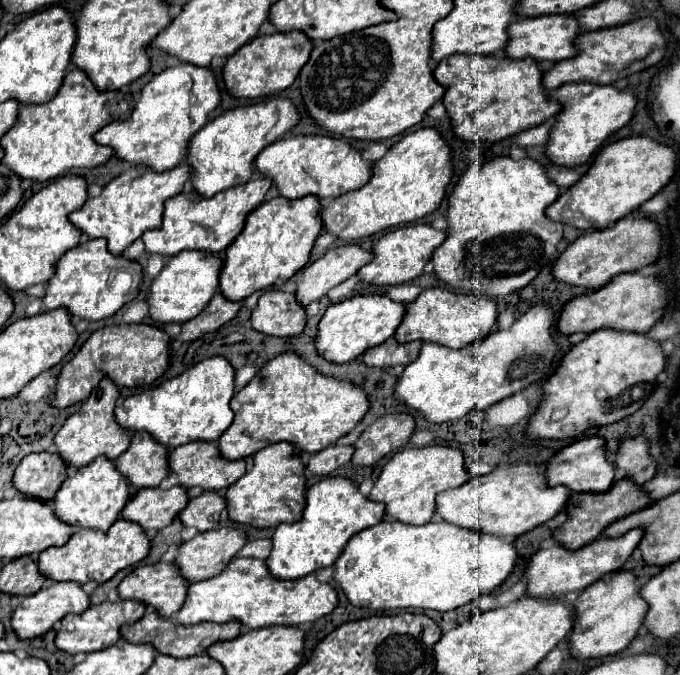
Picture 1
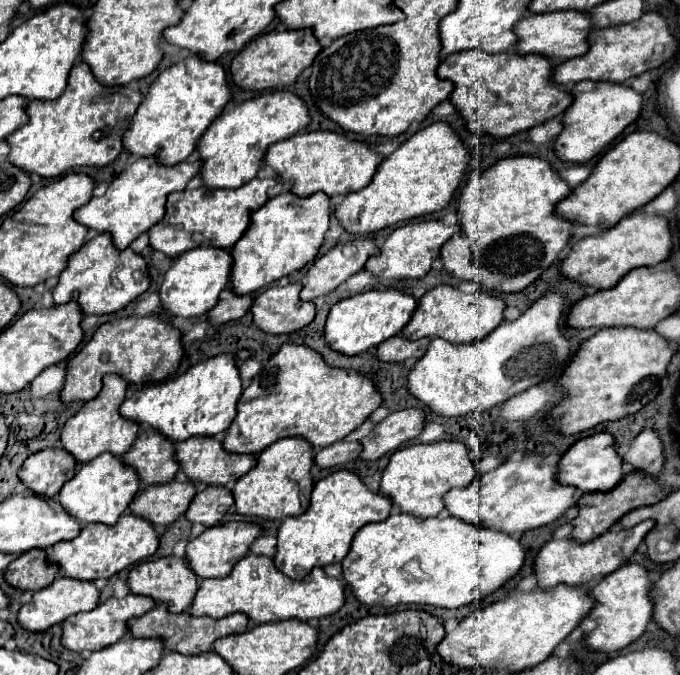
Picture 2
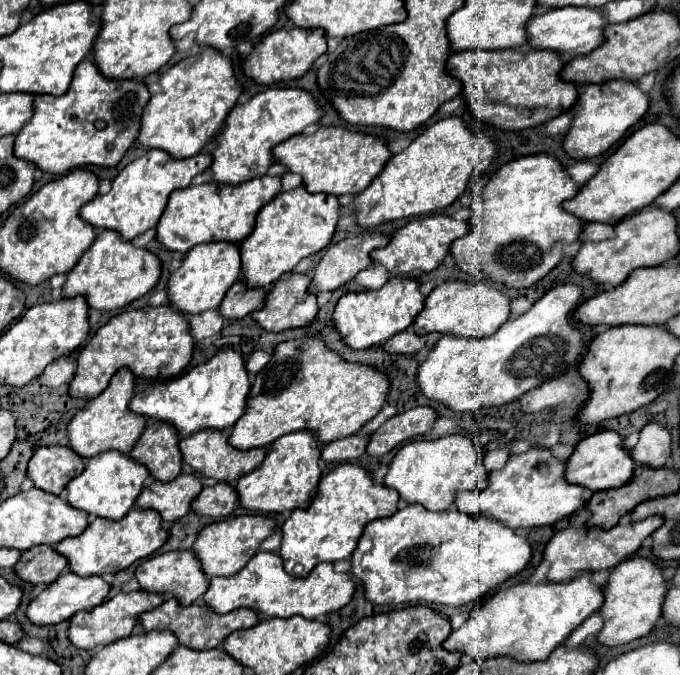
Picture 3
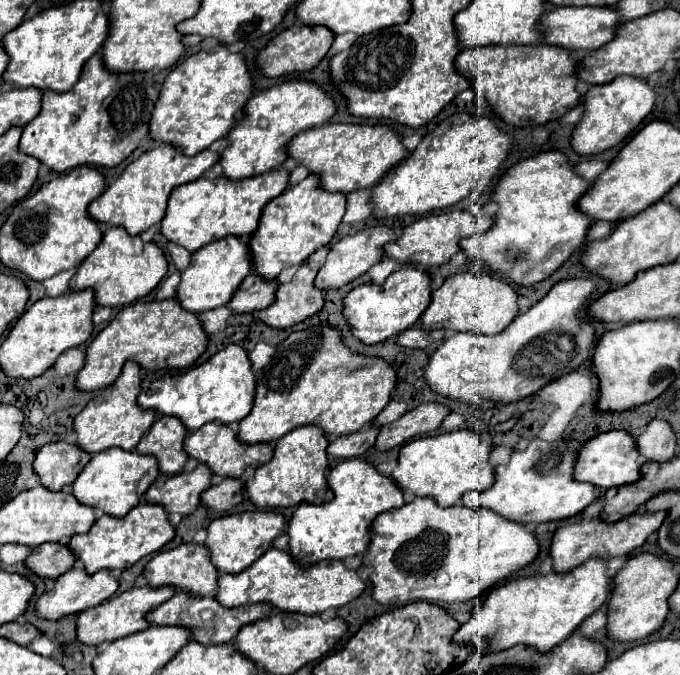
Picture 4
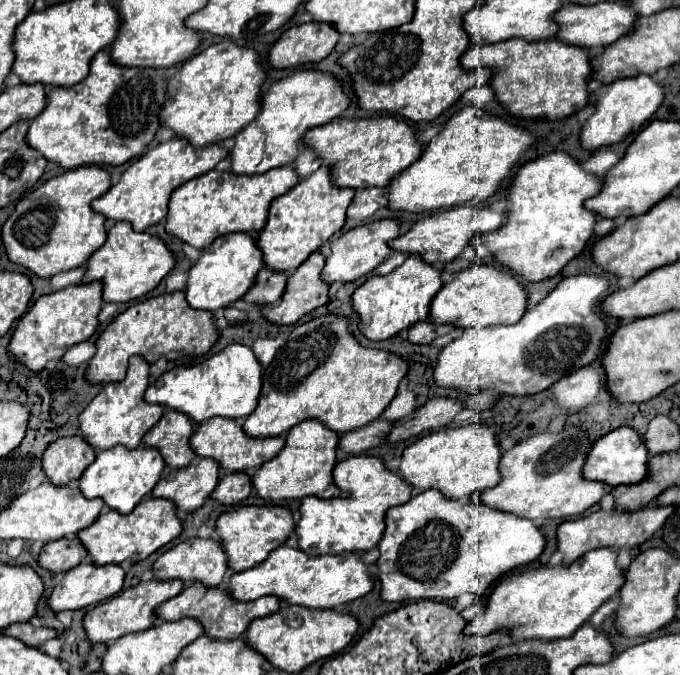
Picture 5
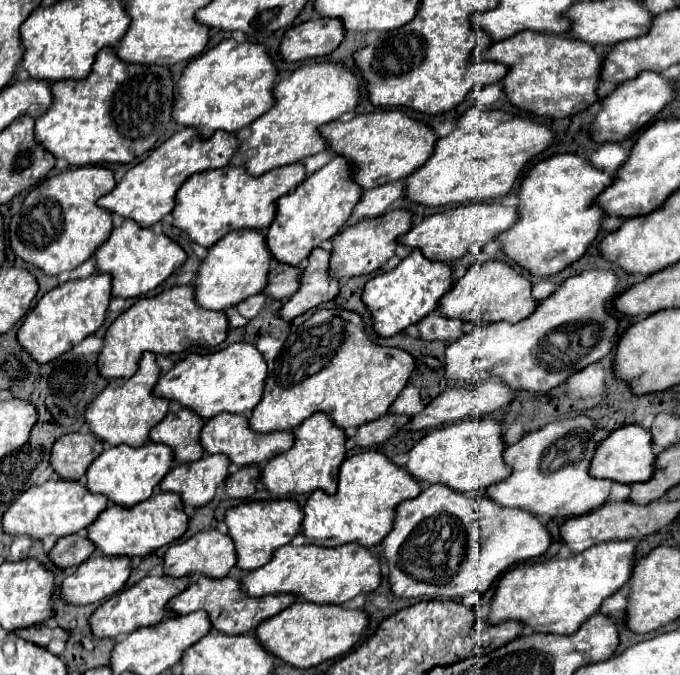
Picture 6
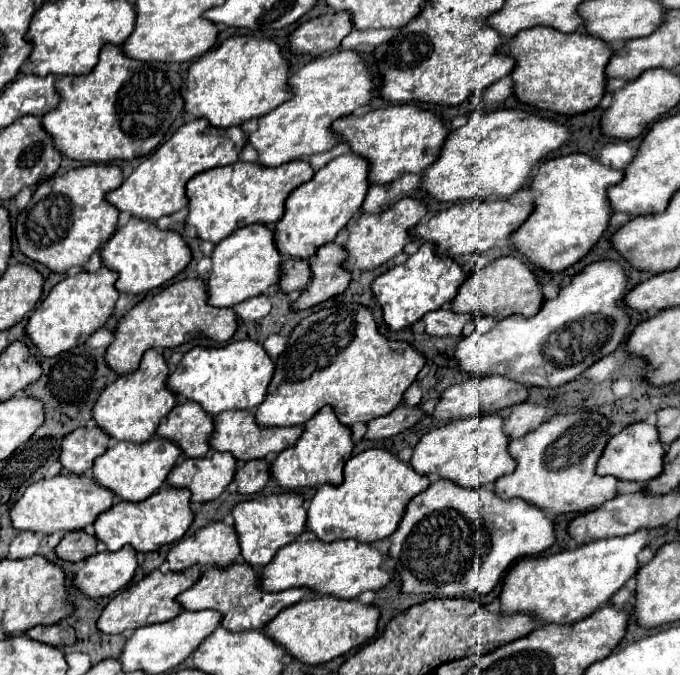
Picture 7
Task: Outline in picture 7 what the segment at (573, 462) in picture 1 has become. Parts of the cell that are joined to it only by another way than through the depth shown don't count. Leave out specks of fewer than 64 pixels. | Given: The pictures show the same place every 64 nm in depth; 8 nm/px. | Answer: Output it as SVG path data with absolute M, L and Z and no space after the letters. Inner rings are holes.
M636 422L628 428L624 428L620 434L616 434L608 448L604 450L602 458L598 460L596 472L600 476L616 476L618 480L636 480L636 482L650 482L664 470L664 444L660 444L660 434L654 424L648 422Z

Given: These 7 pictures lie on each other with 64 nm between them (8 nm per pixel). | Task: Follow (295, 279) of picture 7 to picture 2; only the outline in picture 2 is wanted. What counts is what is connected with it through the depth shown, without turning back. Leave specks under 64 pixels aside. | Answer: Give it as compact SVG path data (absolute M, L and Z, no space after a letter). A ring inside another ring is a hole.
M226 288L226 290L220 294L218 304L208 312L208 318L210 318L210 322L214 322L214 324L224 324L224 322L242 318L252 304L254 304L254 294L244 294L244 296L240 296L240 294L236 294L234 290Z

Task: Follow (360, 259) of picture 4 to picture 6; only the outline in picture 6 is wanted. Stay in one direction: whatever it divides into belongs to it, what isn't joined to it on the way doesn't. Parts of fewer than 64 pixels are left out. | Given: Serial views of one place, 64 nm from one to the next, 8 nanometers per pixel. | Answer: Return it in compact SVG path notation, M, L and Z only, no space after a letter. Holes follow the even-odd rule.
M392 210L384 216L378 218L364 218L352 226L348 226L344 232L340 232L334 238L334 248L332 248L332 260L330 260L330 272L332 276L336 274L338 278L346 276L360 276L360 274L370 274L382 268L384 262L388 262L398 248L398 238L406 234L412 228L414 214L410 210Z

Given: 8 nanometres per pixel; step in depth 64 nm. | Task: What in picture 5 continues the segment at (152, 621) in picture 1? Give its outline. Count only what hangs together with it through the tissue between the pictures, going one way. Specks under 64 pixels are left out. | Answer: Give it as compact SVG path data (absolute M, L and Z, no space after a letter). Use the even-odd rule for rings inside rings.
M192 582L188 584L178 596L166 600L158 610L158 618L164 620L180 620L180 618L196 618L204 624L204 634L212 636L212 638L220 638L220 640L234 640L234 638L242 638L244 632L248 630L250 622L256 618L264 618L270 616L274 612L280 610L282 600L276 596L264 596L260 600L252 600L252 602L238 602L232 600L232 596L228 596L228 588L206 588L204 584Z

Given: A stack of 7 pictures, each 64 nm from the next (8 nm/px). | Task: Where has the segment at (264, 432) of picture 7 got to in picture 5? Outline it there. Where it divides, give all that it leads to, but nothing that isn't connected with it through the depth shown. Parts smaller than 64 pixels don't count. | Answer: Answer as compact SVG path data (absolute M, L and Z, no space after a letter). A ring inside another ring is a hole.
M208 420L196 428L194 436L190 438L190 444L198 456L210 456L222 464L224 470L230 472L242 472L242 470L252 470L260 468L264 462L272 460L280 448L284 448L284 438L282 436L270 436L270 438L252 438L246 436L242 430L242 424L238 420Z

